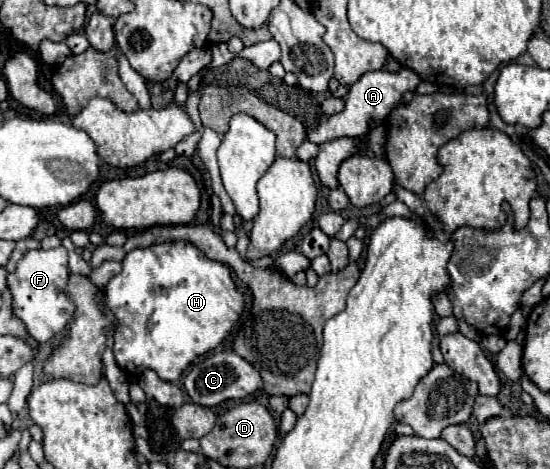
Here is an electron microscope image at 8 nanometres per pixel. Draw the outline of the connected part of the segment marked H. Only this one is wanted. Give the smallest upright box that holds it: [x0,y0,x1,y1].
[107,241,245,381]

